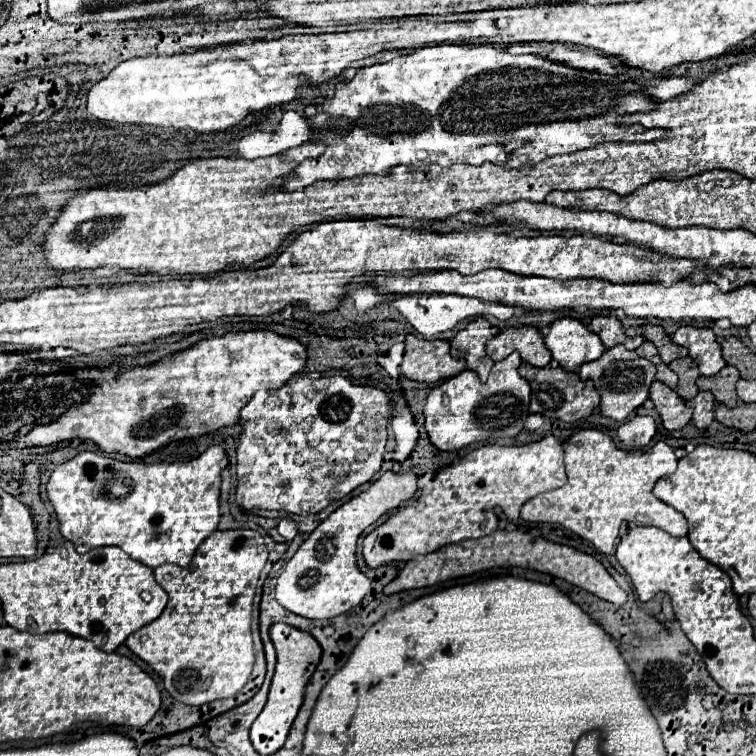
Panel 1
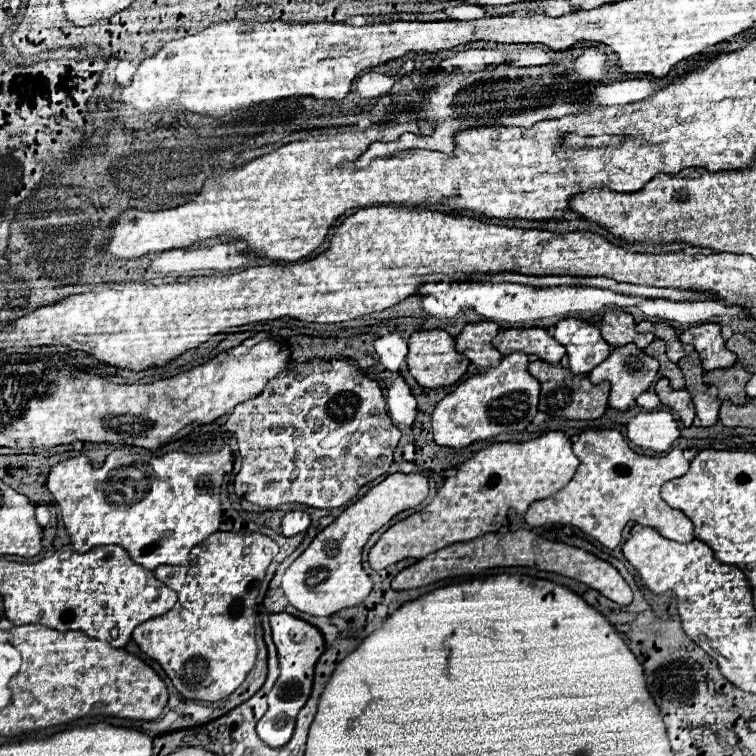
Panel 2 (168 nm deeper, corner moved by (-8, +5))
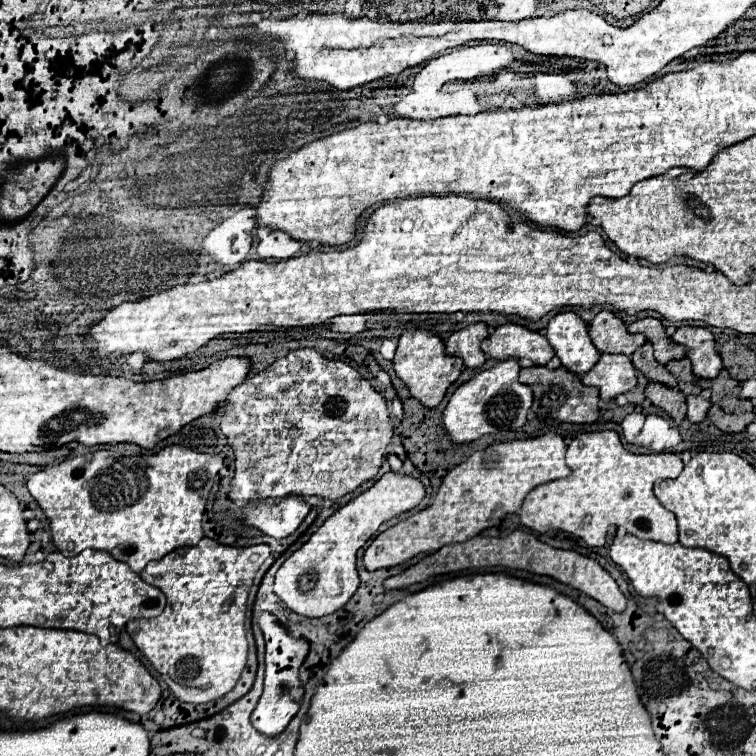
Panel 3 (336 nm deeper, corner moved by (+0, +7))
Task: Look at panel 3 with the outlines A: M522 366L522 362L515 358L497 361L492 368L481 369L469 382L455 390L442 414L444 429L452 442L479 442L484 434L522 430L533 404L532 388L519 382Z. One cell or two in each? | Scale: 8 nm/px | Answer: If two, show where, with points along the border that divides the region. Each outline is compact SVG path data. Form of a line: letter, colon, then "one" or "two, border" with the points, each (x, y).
A: one

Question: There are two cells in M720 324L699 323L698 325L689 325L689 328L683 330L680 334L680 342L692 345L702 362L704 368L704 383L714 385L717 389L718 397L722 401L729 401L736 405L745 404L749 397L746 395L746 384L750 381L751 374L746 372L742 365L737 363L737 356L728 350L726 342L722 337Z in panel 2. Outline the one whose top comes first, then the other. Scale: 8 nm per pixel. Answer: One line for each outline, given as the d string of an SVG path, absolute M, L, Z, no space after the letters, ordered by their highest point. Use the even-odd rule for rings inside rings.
M710 322L689 325L679 336L680 342L694 347L705 371L730 368L737 363L737 356L728 350L720 326Z
M735 363L730 368L705 371L703 380L708 386L714 385L716 387L720 400L741 405L749 399L745 388L750 378L751 374L746 372L742 365Z

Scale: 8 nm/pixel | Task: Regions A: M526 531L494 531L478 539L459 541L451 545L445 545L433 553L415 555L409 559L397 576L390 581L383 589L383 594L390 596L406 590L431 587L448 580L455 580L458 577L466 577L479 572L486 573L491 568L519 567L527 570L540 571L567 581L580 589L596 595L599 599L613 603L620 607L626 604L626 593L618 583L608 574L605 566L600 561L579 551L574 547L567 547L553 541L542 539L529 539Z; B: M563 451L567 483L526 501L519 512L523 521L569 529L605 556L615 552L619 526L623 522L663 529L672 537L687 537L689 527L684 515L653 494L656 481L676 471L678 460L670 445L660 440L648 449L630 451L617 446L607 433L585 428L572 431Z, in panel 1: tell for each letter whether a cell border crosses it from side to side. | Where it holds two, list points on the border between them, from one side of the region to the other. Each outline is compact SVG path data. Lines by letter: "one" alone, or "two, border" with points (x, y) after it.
A: one
B: one

